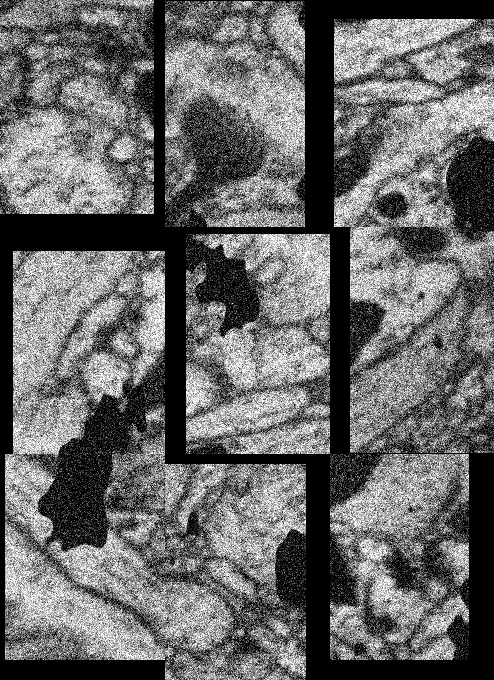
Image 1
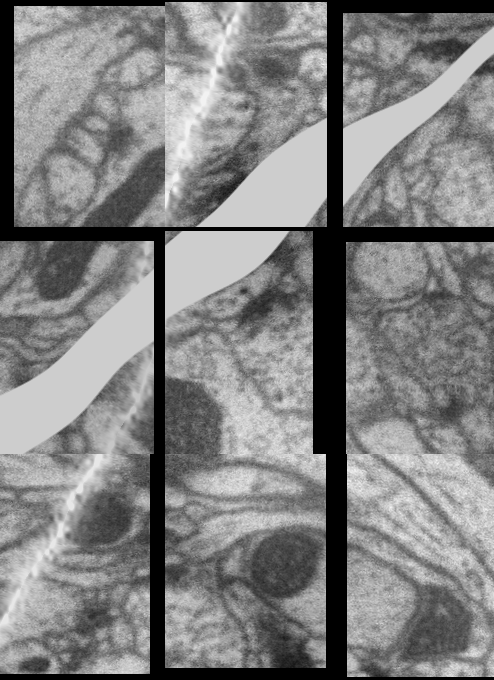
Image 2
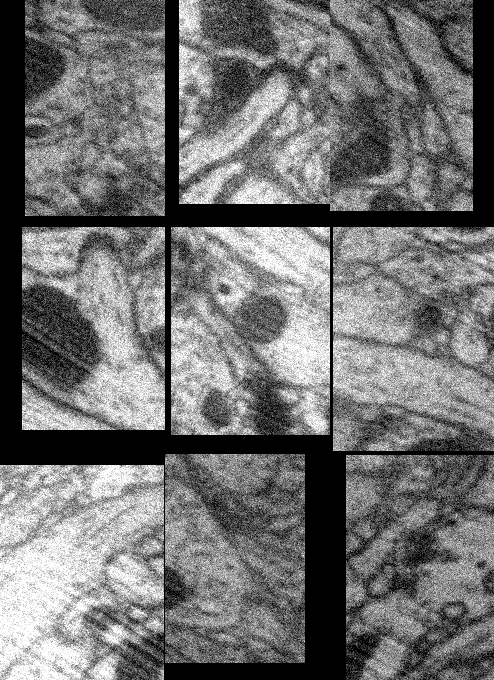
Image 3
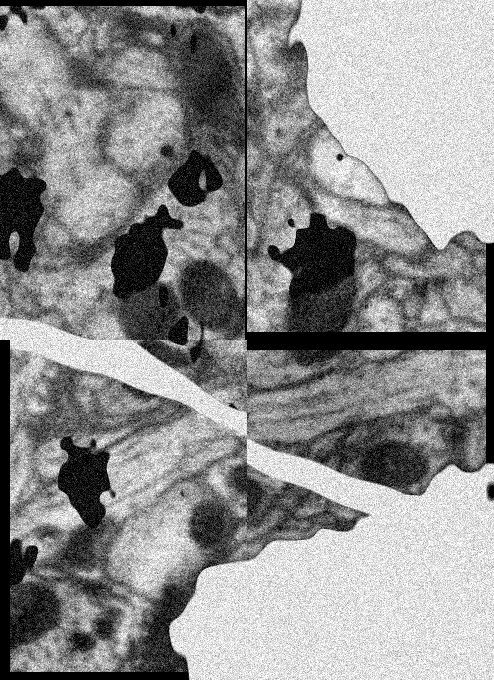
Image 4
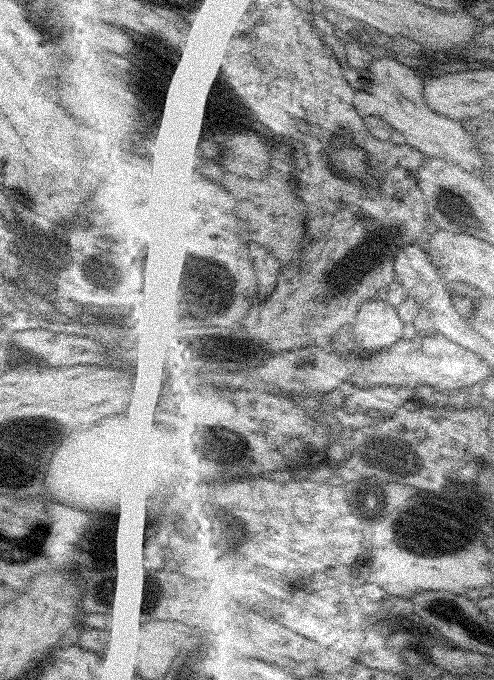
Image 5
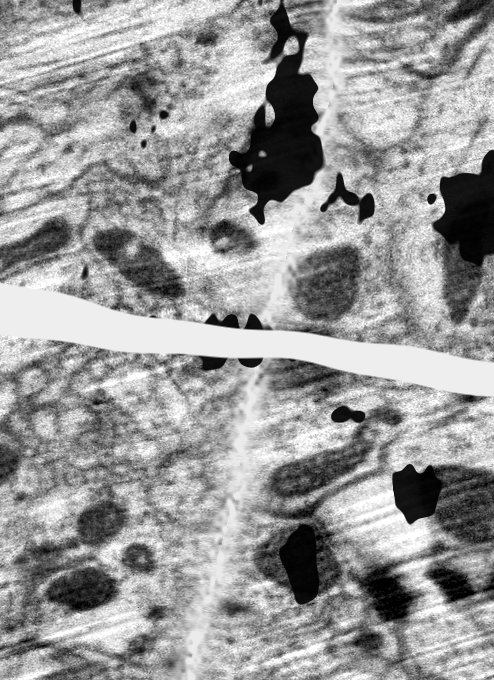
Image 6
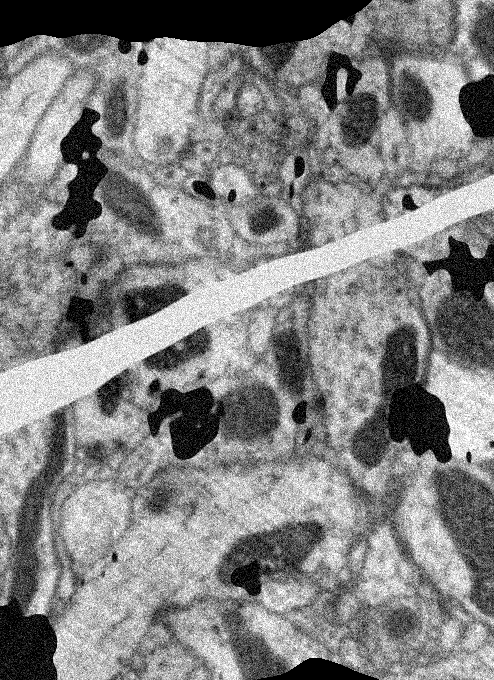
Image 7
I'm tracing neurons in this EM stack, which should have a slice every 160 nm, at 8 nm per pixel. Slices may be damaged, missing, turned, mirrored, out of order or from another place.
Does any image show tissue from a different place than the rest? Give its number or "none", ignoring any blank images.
none

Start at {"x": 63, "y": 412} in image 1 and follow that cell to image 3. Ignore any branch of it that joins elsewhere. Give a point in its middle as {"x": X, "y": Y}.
{"x": 54, "y": 669}

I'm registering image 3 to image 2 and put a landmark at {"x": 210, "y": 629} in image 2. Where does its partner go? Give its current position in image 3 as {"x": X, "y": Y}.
{"x": 200, "y": 366}

